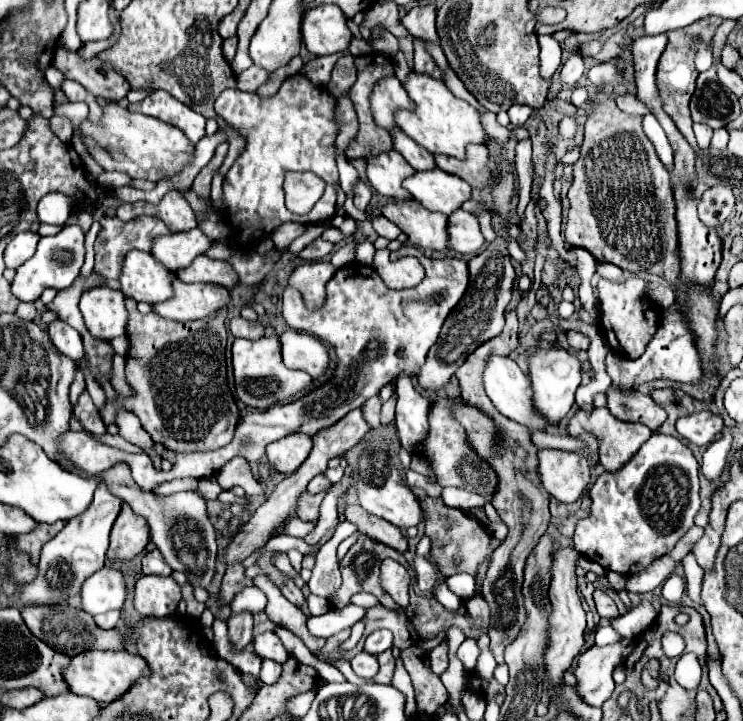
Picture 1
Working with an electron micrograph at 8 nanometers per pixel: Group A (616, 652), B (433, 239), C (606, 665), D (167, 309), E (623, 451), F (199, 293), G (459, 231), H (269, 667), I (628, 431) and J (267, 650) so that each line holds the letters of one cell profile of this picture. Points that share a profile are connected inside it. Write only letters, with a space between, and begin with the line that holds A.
A C
B
D F
E I
G
H
J

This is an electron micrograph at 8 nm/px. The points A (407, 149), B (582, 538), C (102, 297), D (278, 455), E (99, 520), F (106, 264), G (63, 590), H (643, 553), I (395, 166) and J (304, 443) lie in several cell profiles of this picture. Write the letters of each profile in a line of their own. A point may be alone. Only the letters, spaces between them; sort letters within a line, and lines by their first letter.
A
B H
C
D J
E G
F
I

